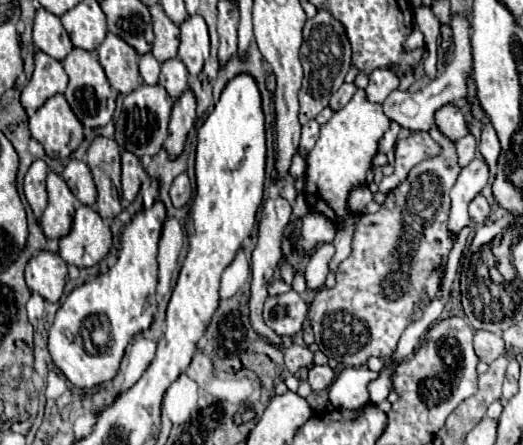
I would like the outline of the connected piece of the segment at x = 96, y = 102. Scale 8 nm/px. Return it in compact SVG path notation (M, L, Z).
M73 48L65 58L63 58L63 68L69 76L69 86L65 90L65 98L75 112L75 116L81 120L83 126L97 128L105 126L111 122L113 112L115 112L115 92L105 76L103 66L99 64L99 58L95 52L83 50L83 48Z

